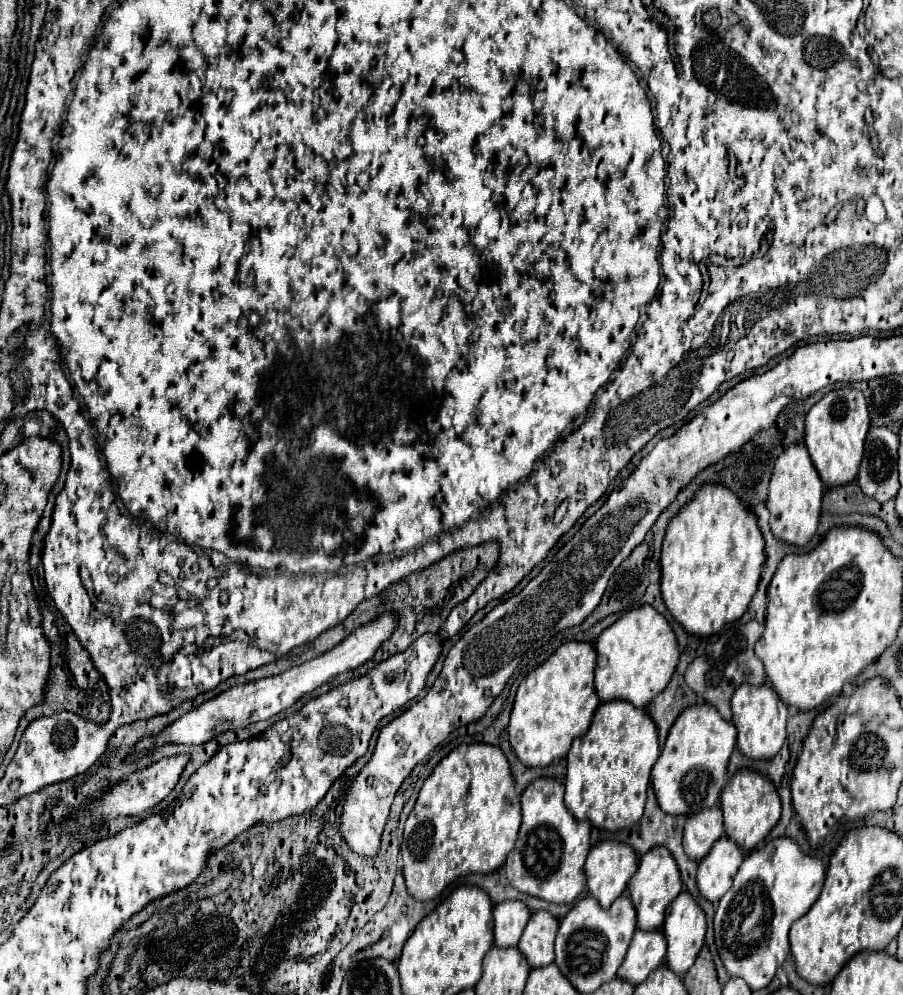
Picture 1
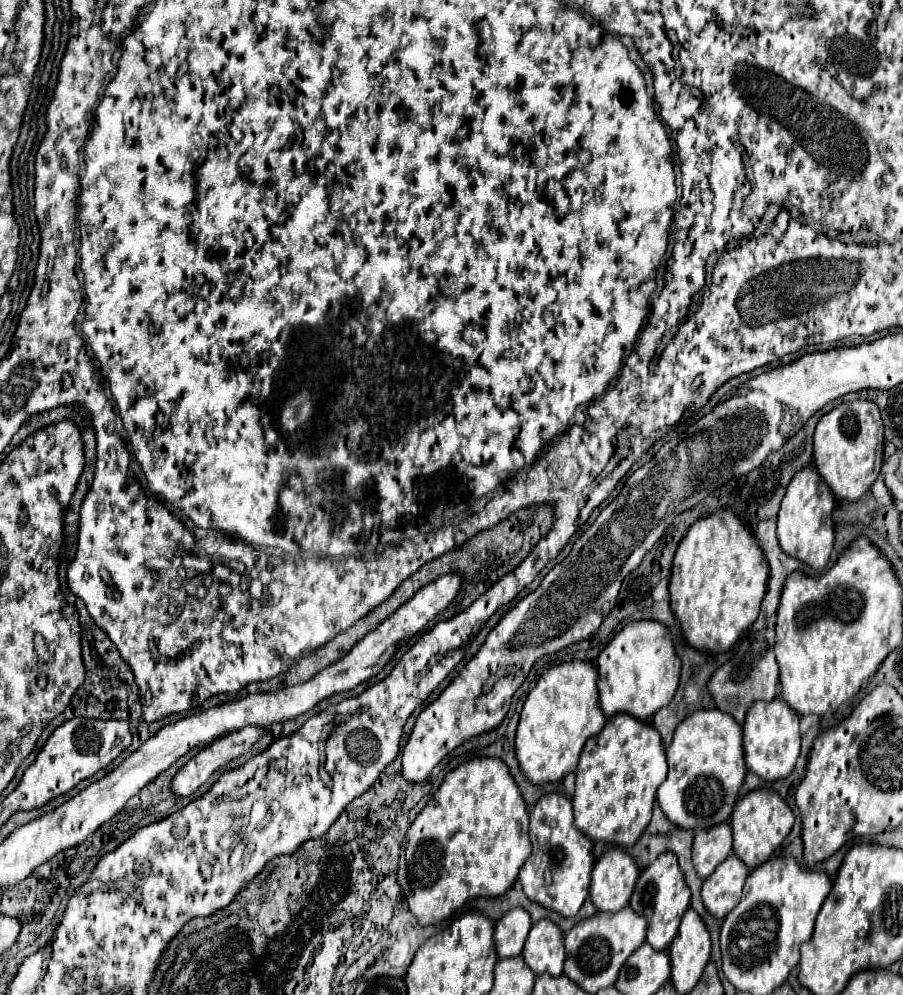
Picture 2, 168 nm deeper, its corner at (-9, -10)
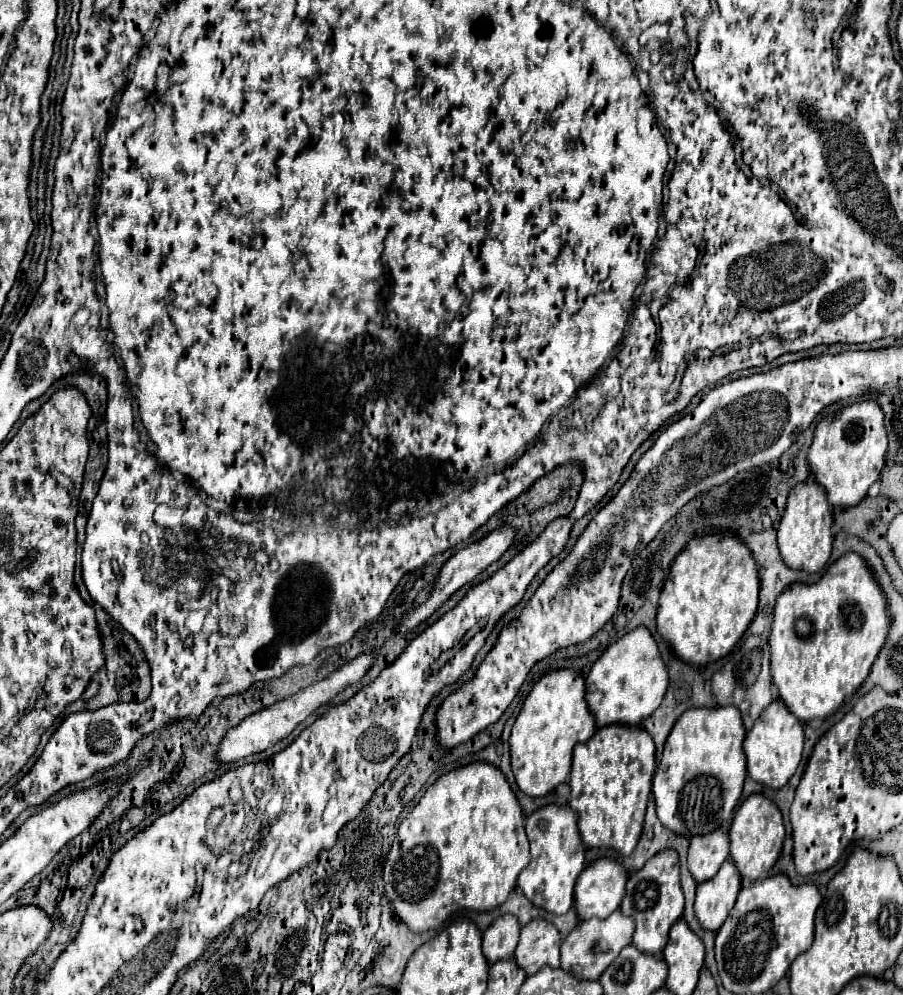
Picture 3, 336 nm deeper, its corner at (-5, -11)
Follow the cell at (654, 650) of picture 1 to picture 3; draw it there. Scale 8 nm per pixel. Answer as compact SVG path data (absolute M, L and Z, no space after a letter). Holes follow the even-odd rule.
M639 625L609 645L593 663L587 675L587 703L597 721L597 727L605 727L609 723L641 725L661 705L667 687L669 675L659 647L651 631L645 625Z

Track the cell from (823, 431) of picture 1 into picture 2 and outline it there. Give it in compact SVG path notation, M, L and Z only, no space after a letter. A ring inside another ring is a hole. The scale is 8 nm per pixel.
M853 400L827 412L813 436L813 458L819 474L837 500L859 500L877 480L883 464L883 420L875 402Z

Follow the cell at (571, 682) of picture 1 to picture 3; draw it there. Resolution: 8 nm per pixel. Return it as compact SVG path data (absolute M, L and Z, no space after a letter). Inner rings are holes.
M575 669L545 673L527 695L511 731L511 765L515 781L525 795L541 797L567 781L571 773L571 753L577 743L595 733L595 719L585 703L585 679Z

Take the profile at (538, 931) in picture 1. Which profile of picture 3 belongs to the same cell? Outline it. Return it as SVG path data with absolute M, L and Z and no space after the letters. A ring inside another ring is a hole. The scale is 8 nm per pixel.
M533 919L521 929L515 961L527 975L537 973L545 965L560 968L560 945L561 935L555 925L545 919Z

